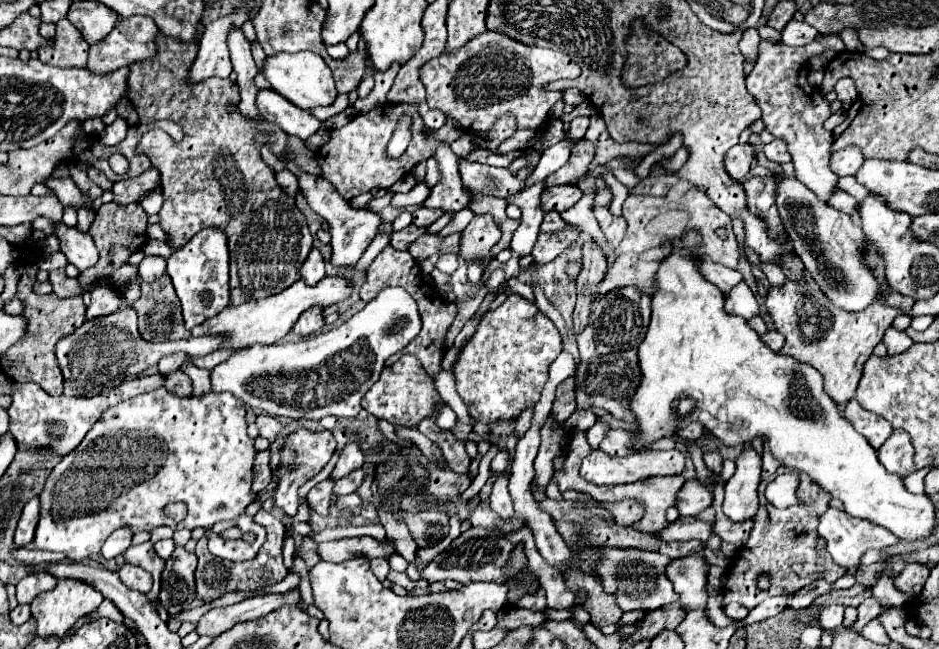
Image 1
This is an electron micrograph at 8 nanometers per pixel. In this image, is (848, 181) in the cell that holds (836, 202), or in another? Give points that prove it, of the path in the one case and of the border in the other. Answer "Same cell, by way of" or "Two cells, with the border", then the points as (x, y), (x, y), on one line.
Two cells, with the border (838, 187), (841, 190), (844, 190), (845, 192), (851, 194), (853, 198), (857, 199), (858, 203)

